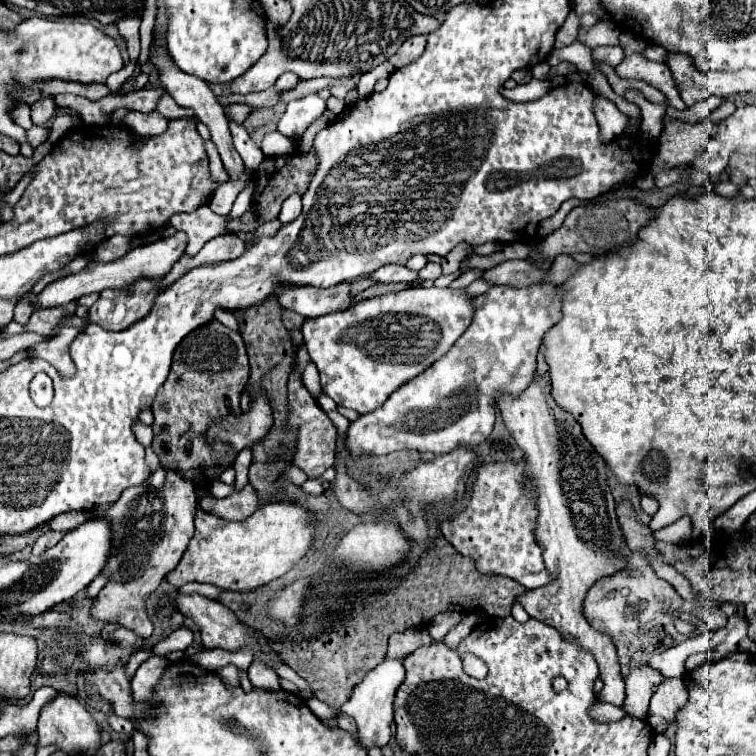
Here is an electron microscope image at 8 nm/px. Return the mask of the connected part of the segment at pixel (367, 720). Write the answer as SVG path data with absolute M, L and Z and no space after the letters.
M385 659L373 671L367 673L363 683L355 687L351 699L345 705L341 705L341 713L351 715L357 723L355 739L357 743L361 743L361 747L365 749L385 747L389 743L389 737L391 737L389 727L393 721L393 699L395 699L395 691L401 685L403 677L405 677L403 659Z

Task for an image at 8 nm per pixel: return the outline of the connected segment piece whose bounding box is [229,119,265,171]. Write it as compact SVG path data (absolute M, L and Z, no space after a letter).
M229 119L229 129L231 129L231 137L233 137L233 145L237 149L237 153L241 155L243 163L245 163L245 169L247 171L255 171L261 161L265 159L265 155L261 153L261 149L251 141L247 129L239 123L235 123L233 119Z

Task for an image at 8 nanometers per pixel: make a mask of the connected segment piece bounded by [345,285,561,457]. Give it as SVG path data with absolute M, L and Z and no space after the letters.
M495 285L483 295L477 295L477 313L473 313L473 321L469 329L463 333L461 339L445 353L441 359L437 359L425 373L413 377L413 381L407 381L407 385L401 385L379 409L361 415L355 419L345 437L345 449L351 453L351 457L361 455L387 455L401 449L413 449L413 451L431 451L431 453L449 453L455 447L461 445L477 445L489 437L495 423L495 403L497 393L521 393L525 385L535 375L535 359L541 345L541 337L561 319L561 295L557 291L557 285L529 285L521 289Z

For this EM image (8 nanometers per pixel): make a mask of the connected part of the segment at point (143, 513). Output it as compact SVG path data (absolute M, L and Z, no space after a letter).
M167 469L167 479L161 489L129 487L107 511L101 515L89 515L89 519L105 517L105 521L113 521L113 553L109 553L109 561L101 571L109 581L91 607L91 617L95 621L123 625L145 639L153 635L153 623L145 611L145 599L181 561L193 537L195 507L197 495L193 485L189 485L177 469Z

